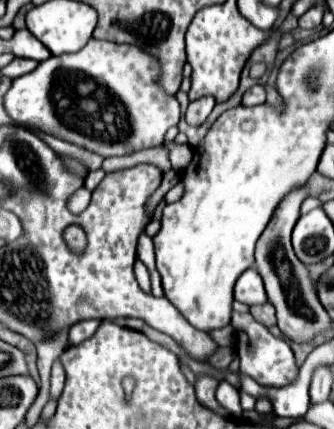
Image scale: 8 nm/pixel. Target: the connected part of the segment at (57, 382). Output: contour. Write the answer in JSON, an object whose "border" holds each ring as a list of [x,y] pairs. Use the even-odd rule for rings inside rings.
{"border":[[[56,359],[54,365],[52,365],[52,381],[50,381],[50,397],[52,399],[58,399],[62,389],[64,389],[64,367],[62,363]]]}

